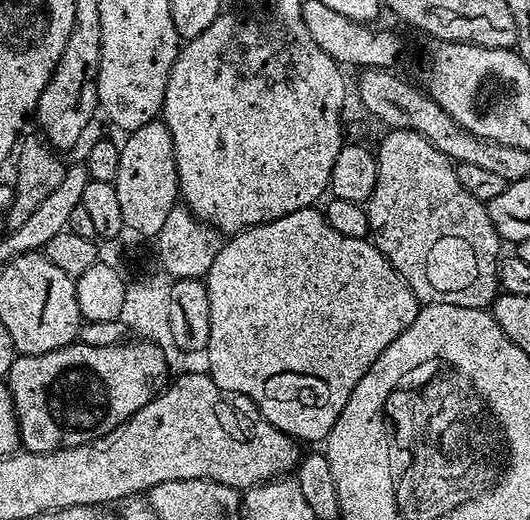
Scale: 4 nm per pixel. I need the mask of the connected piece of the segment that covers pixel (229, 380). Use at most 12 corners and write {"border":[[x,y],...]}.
{"border":[[318,206],[230,236],[206,370],[304,444],[417,317]]}

